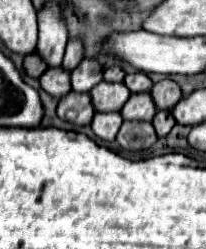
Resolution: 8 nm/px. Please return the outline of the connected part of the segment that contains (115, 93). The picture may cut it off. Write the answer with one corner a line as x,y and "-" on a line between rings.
101,81
89,91
89,95
93,99
93,107
97,113
111,113
111,111
121,111
131,93
129,89
125,89
123,83

